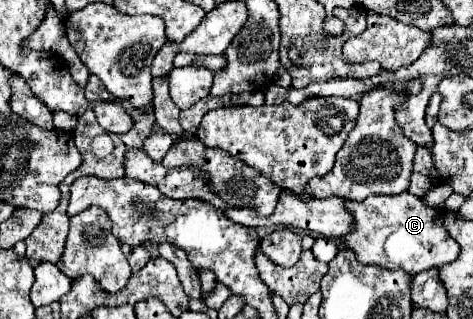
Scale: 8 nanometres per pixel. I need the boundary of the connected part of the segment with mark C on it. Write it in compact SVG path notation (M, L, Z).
M409 192L395 196L369 196L363 202L345 200L345 208L353 216L353 228L341 240L343 246L353 250L357 260L363 264L405 270L415 276L457 258L457 242L449 238L443 228L443 212L425 206L421 198Z

